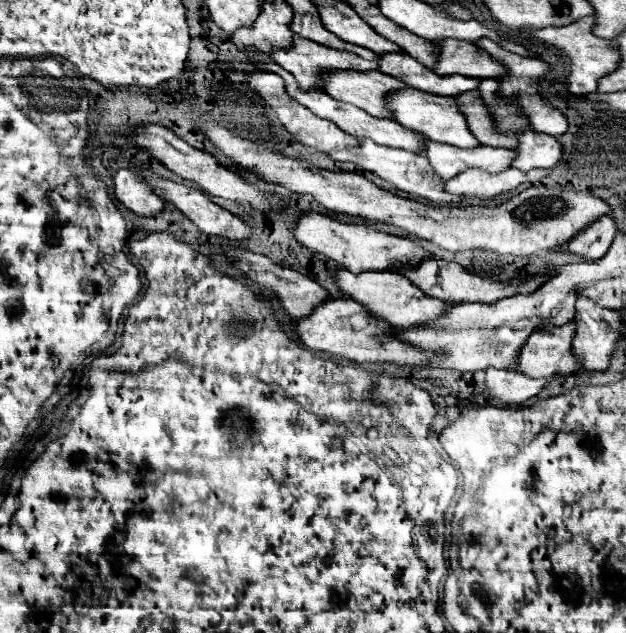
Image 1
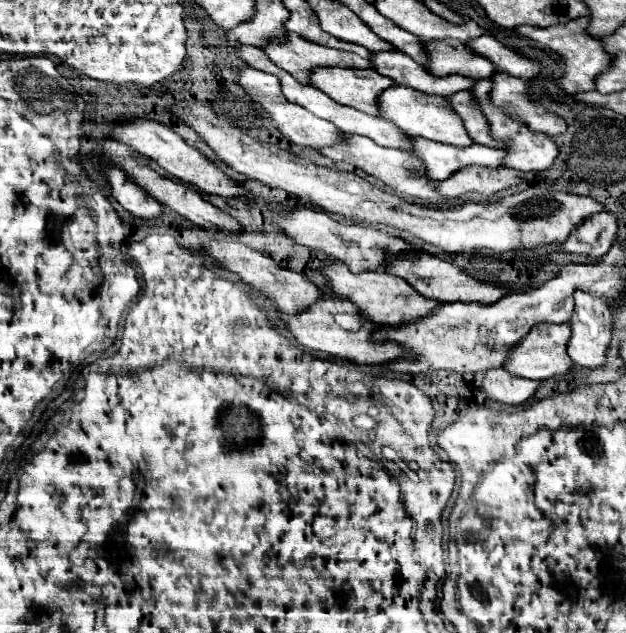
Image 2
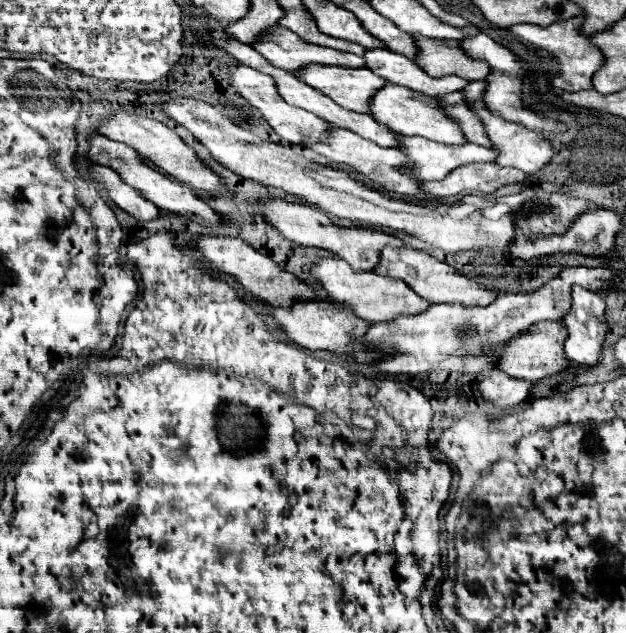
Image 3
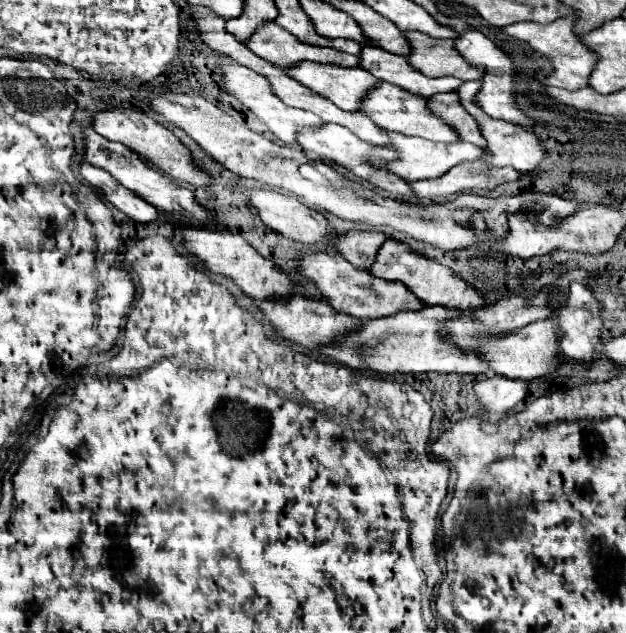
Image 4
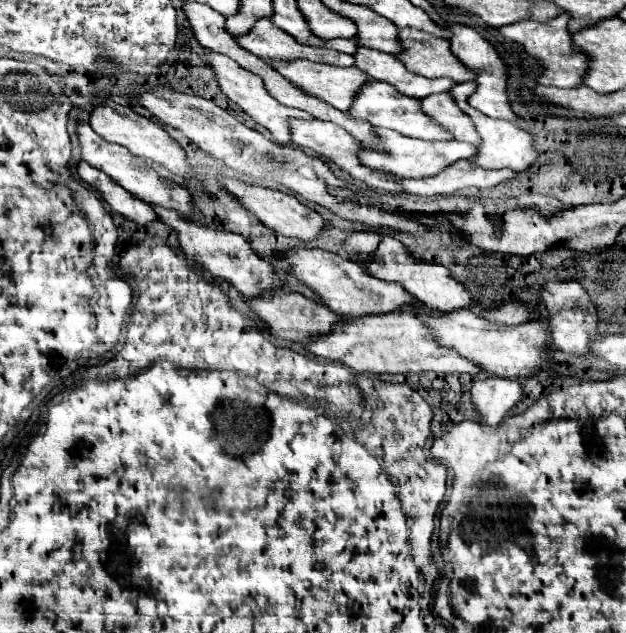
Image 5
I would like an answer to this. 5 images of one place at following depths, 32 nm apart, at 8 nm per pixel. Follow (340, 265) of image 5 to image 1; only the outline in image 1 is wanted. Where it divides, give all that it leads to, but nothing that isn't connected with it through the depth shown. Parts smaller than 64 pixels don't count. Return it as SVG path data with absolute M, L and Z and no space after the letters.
M346 268L336 270L336 280L338 286L344 294L366 306L374 316L380 316L388 320L396 330L408 330L408 328L418 328L420 324L432 324L444 308L452 308L452 302L444 302L432 296L426 296L416 288L406 276L400 276L396 272L362 272L362 274L352 274Z

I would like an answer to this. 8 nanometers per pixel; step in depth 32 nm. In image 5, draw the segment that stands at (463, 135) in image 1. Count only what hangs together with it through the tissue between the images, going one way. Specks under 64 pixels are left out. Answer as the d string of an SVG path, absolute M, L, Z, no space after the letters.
M370 82L366 84L356 100L354 106L348 110L350 116L354 118L366 118L372 126L378 128L390 128L396 130L404 136L412 136L412 138L422 138L422 140L454 140L452 134L448 134L448 130L440 128L440 124L436 124L430 116L424 116L424 112L420 112L420 98L412 98L412 96L404 96L400 92L396 92L396 88L392 88L390 84L384 82Z

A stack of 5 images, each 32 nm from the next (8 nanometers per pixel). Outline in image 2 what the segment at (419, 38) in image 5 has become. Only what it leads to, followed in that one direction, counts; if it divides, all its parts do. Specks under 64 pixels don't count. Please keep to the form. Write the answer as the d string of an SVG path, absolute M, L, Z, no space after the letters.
M454 38L432 42L424 40L424 46L430 58L430 64L426 68L434 76L460 74L466 78L482 80L496 74L496 66L490 64L490 60L484 60L484 56L474 56L466 42Z

